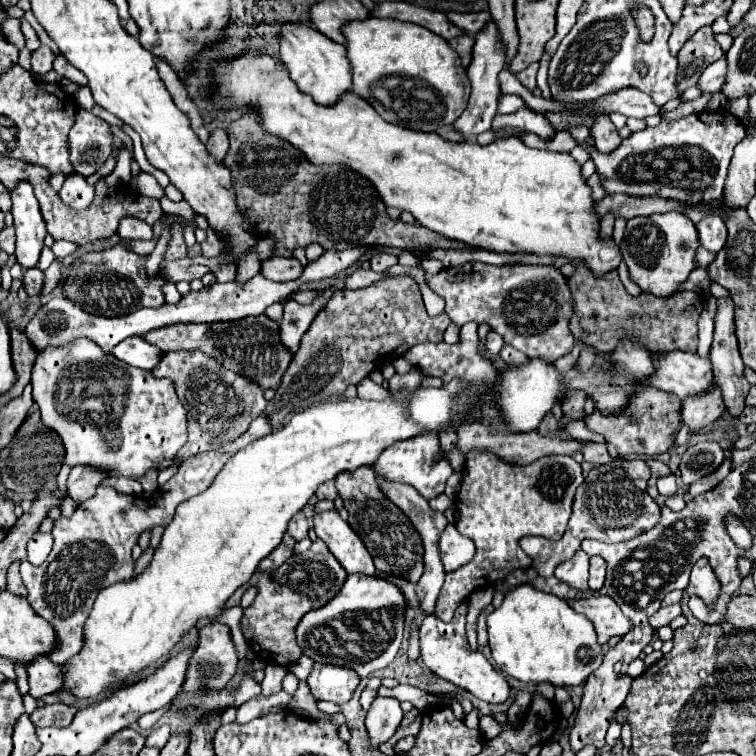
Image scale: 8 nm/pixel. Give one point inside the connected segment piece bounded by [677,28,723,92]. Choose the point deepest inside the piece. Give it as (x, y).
(701, 49)

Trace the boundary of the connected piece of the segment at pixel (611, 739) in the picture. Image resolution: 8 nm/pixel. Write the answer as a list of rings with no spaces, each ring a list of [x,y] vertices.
[[[616,715],[611,718],[606,734],[606,743],[613,747],[621,737],[622,724],[617,720]]]

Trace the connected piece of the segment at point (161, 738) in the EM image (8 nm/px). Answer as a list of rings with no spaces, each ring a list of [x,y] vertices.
[[[159,726],[155,730],[151,730],[147,734],[147,740],[145,740],[145,746],[155,746],[155,748],[163,748],[165,742],[169,740],[171,732],[169,732],[169,726]]]

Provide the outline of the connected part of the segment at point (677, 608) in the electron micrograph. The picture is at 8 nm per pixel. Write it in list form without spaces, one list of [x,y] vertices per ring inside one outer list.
[[[671,604],[671,606],[661,606],[653,616],[651,616],[651,626],[657,630],[659,626],[669,624],[675,616],[681,614],[681,604]]]

